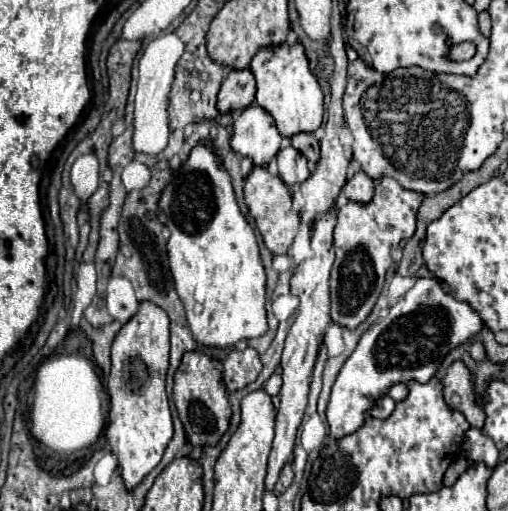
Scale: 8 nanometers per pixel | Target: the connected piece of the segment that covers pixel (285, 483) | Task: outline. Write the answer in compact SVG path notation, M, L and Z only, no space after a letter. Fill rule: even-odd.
M285 465L285 469L281 471L281 477L279 477L277 485L275 485L277 493L283 493L291 485L291 481L293 481L293 467L291 465Z

